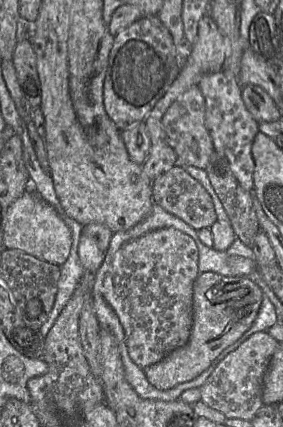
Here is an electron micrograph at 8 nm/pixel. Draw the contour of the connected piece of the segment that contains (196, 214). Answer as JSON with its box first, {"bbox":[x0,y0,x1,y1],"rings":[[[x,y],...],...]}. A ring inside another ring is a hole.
{"bbox":[152,166,218,230],"rings":[[[183,166],[162,173],[152,182],[152,190],[154,203],[195,230],[210,228],[218,220],[210,194]]]}

